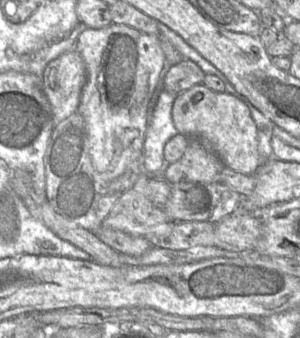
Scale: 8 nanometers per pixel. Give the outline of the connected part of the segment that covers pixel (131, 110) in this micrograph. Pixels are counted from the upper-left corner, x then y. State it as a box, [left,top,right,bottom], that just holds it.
[74,23,166,180]

